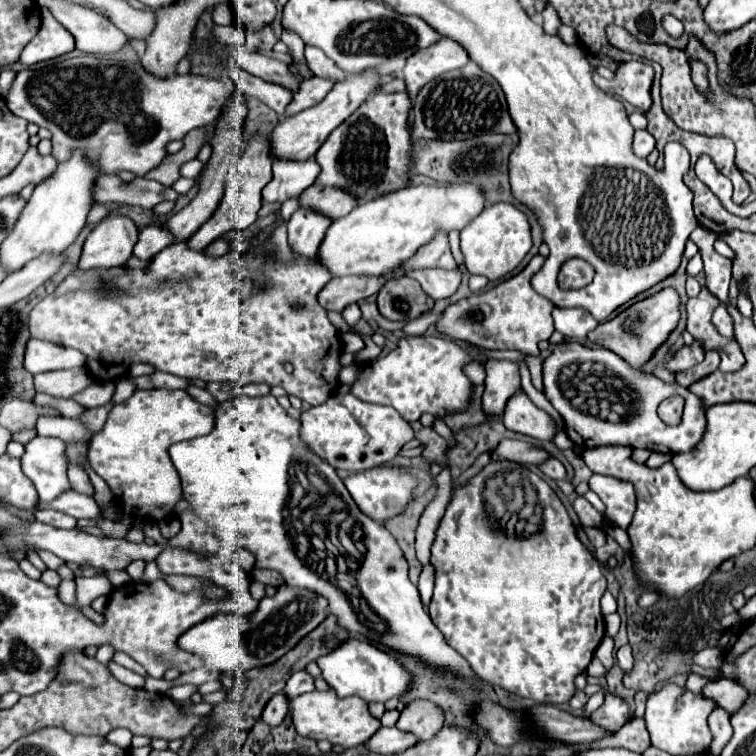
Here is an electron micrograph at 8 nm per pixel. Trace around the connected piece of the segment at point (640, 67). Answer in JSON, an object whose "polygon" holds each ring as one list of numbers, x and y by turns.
{"polygon":[[624,62,614,74,614,80,604,80,600,74,592,74,594,84,604,90,610,96,620,96,628,100,632,106,638,106,642,110,648,110,652,106,652,80,654,80,654,70,652,66,644,62]]}

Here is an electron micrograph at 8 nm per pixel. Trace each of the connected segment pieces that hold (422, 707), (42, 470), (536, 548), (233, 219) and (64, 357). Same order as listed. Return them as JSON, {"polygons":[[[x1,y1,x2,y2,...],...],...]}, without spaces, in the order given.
{"polygons":[[[412,700,400,712,396,728,408,730,420,740,428,740,444,726,444,710,430,700]],[[36,436,32,442,26,444,26,452,22,456,22,472,34,482,40,500,54,500,56,496,60,496,60,492,64,492,64,488,70,488,70,482,66,476,68,462,66,462,64,450,66,446,58,438]],[[490,462,480,474,476,474,466,486,456,488,452,494,452,500,446,508,444,518,440,520,436,540,432,544,432,558,430,562,436,568,436,586,434,594,428,606,428,614,436,628,442,632,444,640,448,646,452,646,458,654,462,654,472,670,486,682,494,686,502,686,504,690,518,694,522,698,532,698,538,704,566,704,574,692,574,678,588,668,590,660,594,658,594,652,598,644,602,642,606,628,604,628,604,618,600,614,600,598,606,590,606,578,600,570,600,564,590,556,590,552,584,548,584,544,576,536,576,528,556,496,556,492,530,468,516,464,516,462]],[[254,134,244,150,244,154,238,160,238,174,226,180,224,198,220,200,216,212,212,218,186,242,192,250,204,250,210,242,224,236,230,230,246,230,258,220,258,210,262,206,262,188,272,180,272,148,270,148,270,136]],[[30,338,26,346,24,368,32,374,48,372,48,370,68,370,68,368,82,368,86,366,86,356,78,350,64,348,46,340]]]}

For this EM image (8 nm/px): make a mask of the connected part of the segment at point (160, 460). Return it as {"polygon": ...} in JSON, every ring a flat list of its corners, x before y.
{"polygon":[[136,390,126,402,116,404,104,428,92,438,90,448,88,448,88,458,92,470,110,486,112,494,124,504,130,506,136,512,136,516,142,516,144,522,160,522,168,518,170,514,174,516,174,508,182,498,182,486,178,472,174,464,170,464,168,458,168,448,174,442,182,440,192,440,198,436,204,436,212,430,214,426,214,410,210,406,204,406,190,398,186,390]]}

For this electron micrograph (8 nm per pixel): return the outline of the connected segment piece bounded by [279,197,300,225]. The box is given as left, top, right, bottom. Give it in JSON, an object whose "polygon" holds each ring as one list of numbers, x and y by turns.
{"polygon":[[299,197,294,199,289,199,281,205,280,215,282,217,282,222,279,225,287,222,290,219,290,216,300,208]]}

